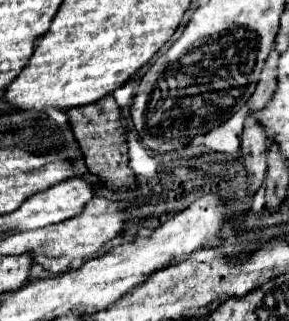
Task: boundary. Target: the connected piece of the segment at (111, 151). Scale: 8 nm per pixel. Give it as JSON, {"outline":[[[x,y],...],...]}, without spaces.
{"outline":[[[112,95],[102,97],[100,101],[94,103],[94,109],[84,109],[84,107],[74,107],[66,111],[70,129],[82,149],[82,155],[86,159],[86,165],[92,173],[96,173],[110,189],[120,189],[120,187],[134,187],[134,171],[128,165],[128,155],[126,155],[126,141],[124,141],[124,129],[120,123],[120,107],[116,105]]]}

